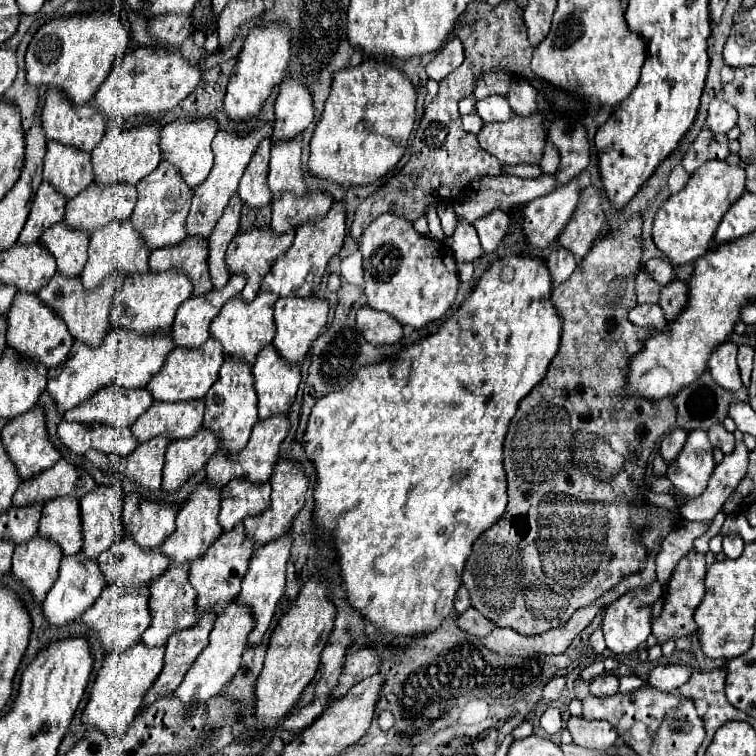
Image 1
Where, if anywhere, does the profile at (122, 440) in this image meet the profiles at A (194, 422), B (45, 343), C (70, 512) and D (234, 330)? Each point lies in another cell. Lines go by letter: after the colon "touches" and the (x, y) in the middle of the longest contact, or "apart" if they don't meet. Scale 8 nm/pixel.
A: touches (133, 435)
B: apart
C: apart
D: apart

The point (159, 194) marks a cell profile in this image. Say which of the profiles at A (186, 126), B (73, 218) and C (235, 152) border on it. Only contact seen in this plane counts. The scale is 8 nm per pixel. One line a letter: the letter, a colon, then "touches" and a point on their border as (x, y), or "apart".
A: touches (178, 173)
B: touches (136, 200)
C: touches (188, 213)

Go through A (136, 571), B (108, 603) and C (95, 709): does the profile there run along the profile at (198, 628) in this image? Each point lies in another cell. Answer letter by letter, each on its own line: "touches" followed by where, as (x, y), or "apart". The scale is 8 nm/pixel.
A: apart
B: apart
C: touches (156, 676)

